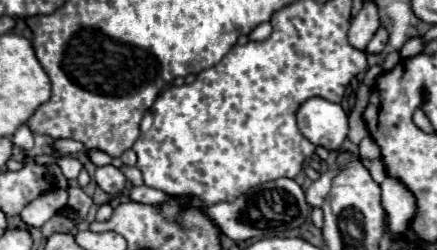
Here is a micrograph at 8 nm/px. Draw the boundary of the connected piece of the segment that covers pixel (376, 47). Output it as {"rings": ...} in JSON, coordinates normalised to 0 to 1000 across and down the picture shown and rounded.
{"rings":[[[870,108],[870,116],[856,132],[851,164],[842,172],[838,212],[874,212],[874,204],[883,196],[883,180],[888,180],[888,124],[883,124],[879,108]]]}

